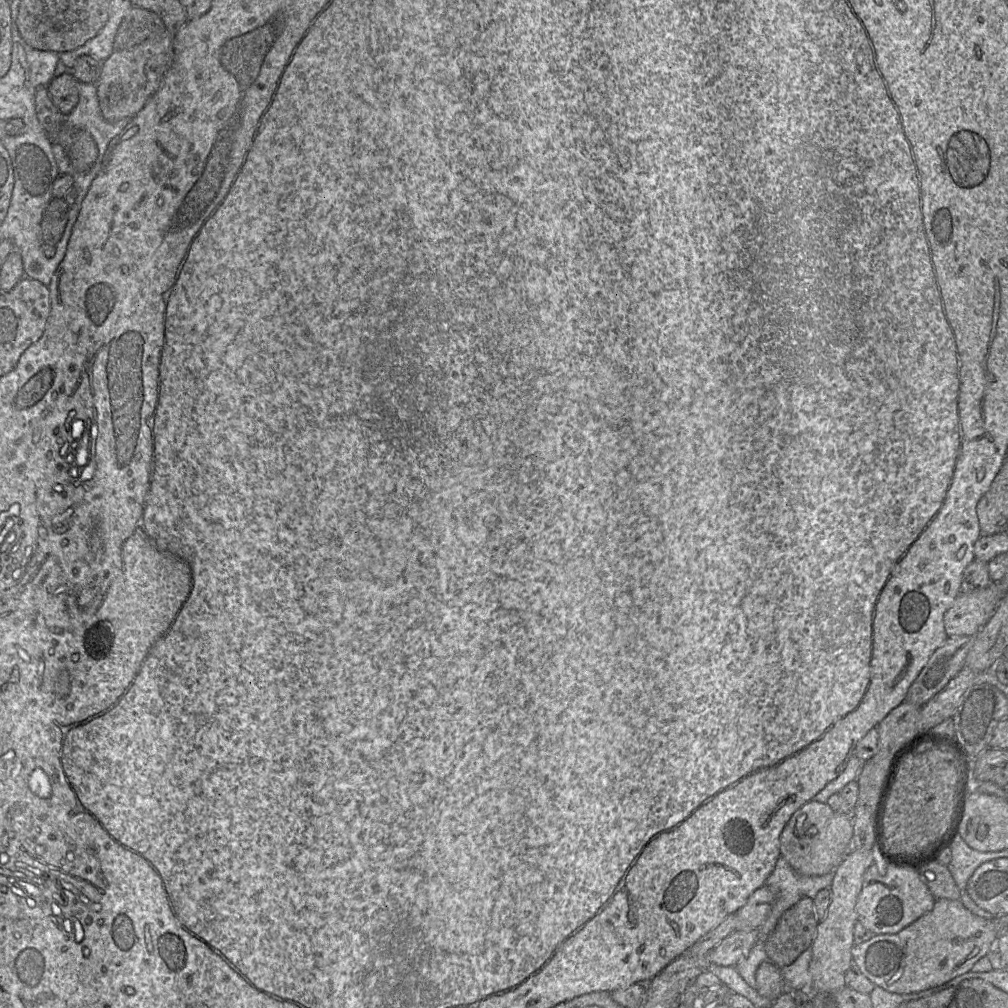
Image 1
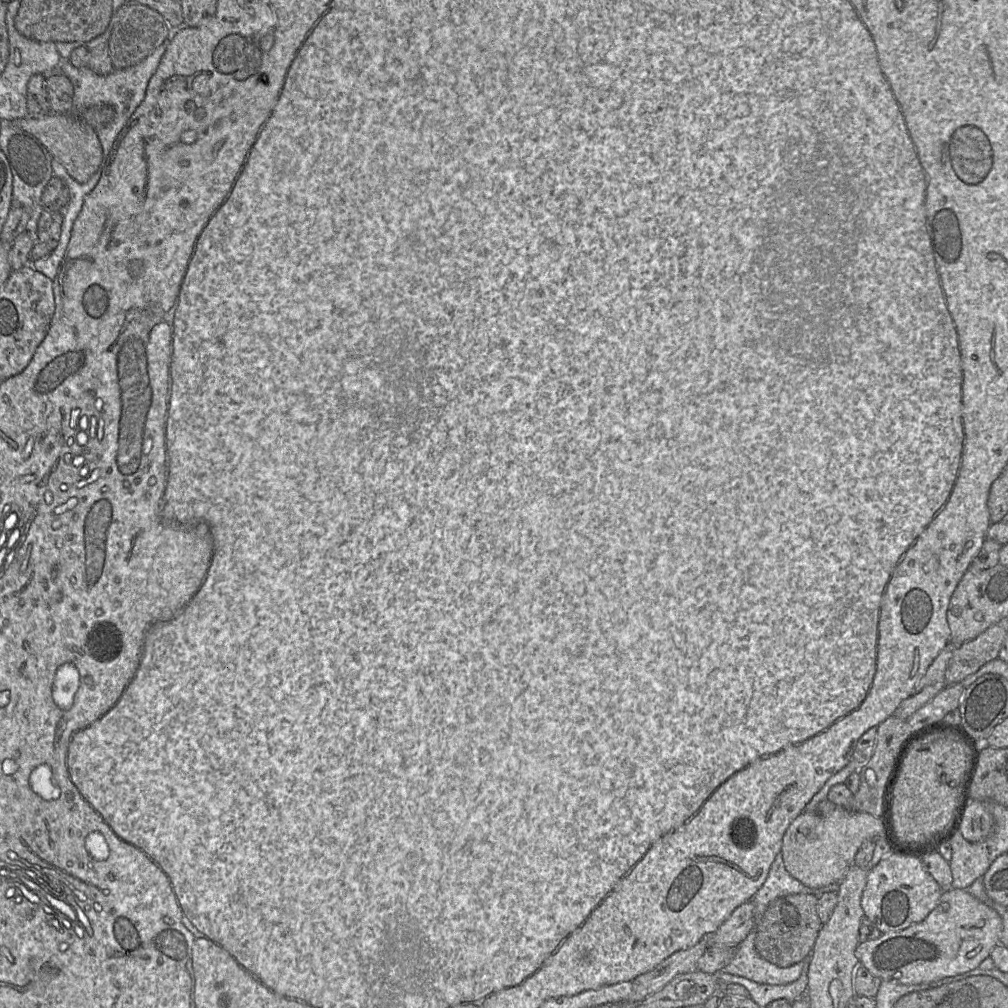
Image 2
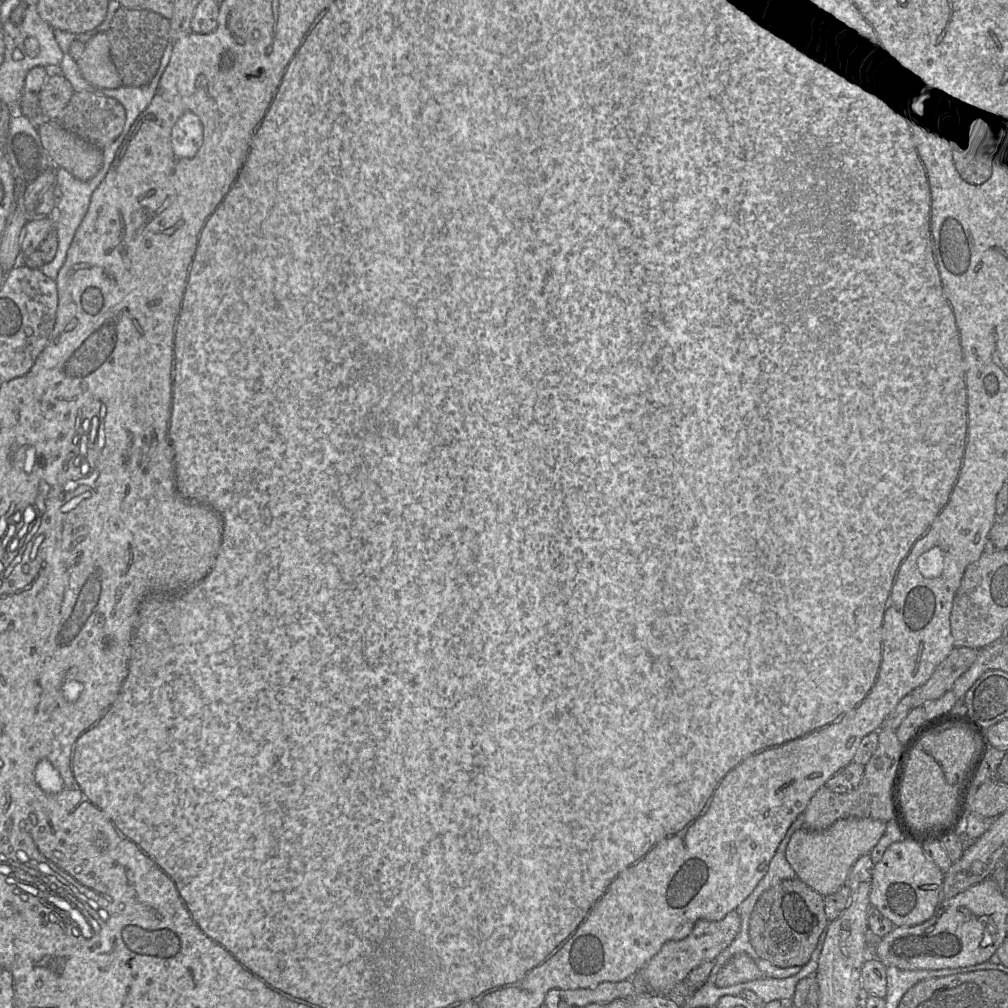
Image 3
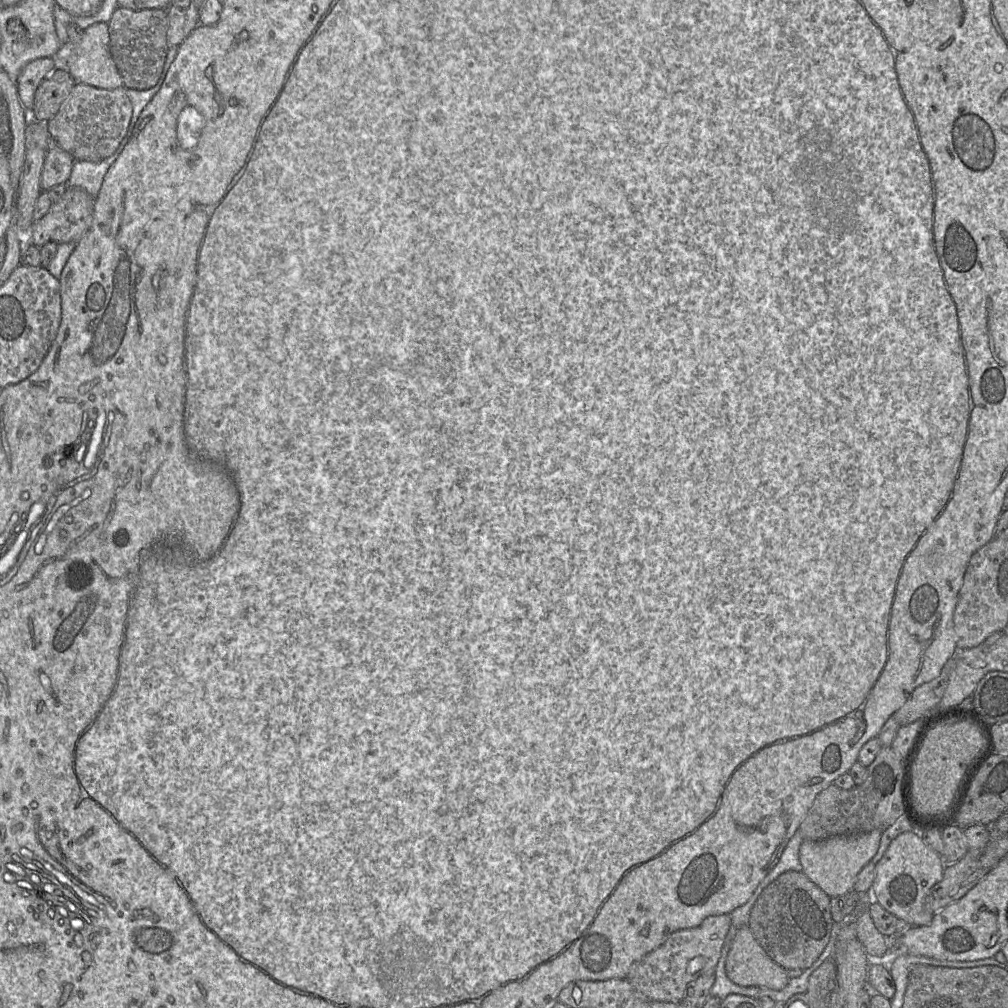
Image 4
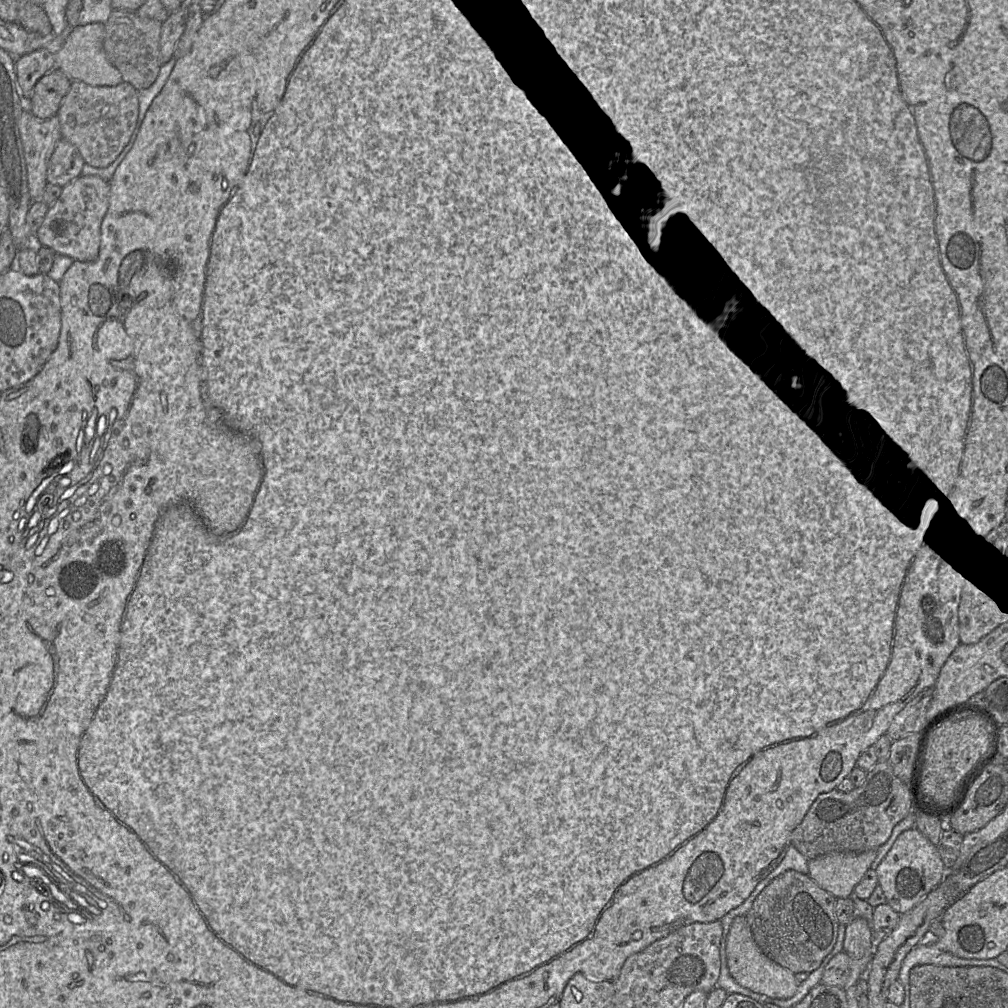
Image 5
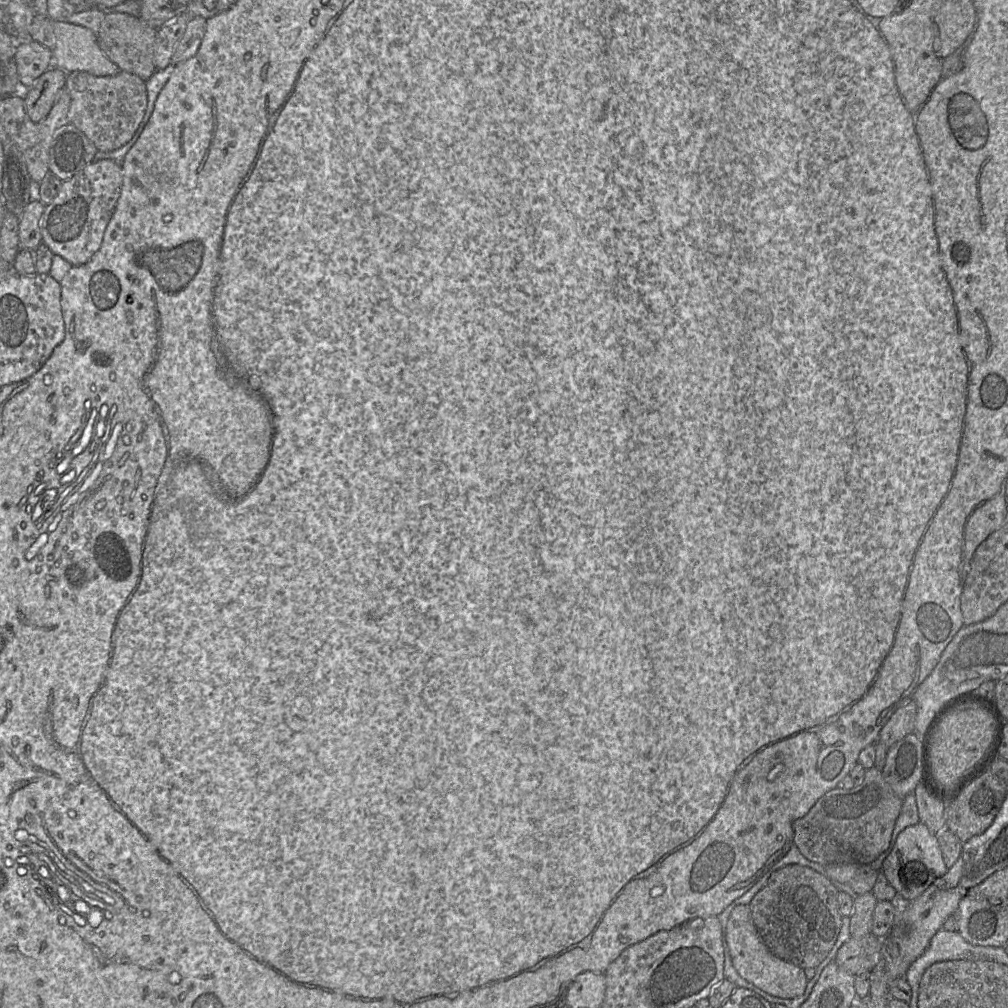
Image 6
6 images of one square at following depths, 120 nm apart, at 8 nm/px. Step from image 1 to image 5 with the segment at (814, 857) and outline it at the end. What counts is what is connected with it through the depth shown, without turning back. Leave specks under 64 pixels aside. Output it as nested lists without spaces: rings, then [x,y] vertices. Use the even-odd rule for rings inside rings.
[[[877,850],[831,852],[808,861],[809,876],[836,899],[847,898],[871,868]]]

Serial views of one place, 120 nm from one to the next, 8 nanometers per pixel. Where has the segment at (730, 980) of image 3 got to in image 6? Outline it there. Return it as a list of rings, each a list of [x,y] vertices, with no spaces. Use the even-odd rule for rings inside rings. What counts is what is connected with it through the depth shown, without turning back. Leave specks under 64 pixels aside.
[[[749,904],[737,905],[731,911],[726,927],[726,941],[733,966],[745,980],[780,998],[796,998],[804,993],[808,983],[804,969],[774,956],[768,950],[753,923]]]

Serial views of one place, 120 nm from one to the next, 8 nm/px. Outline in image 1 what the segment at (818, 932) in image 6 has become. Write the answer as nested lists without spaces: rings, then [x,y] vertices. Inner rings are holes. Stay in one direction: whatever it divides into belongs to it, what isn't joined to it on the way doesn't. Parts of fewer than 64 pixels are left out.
[[[804,897],[786,910],[765,942],[769,959],[779,968],[792,964],[799,955],[812,946],[816,936],[818,920],[812,898]]]

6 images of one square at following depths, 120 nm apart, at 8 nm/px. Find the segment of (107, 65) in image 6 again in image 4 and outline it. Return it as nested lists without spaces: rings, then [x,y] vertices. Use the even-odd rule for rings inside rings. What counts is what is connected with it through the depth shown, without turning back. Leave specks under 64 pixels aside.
[[[95,23],[85,30],[78,44],[70,45],[63,55],[56,56],[58,65],[64,65],[76,83],[83,83],[101,89],[113,90],[123,86],[122,77],[110,52],[108,24]]]

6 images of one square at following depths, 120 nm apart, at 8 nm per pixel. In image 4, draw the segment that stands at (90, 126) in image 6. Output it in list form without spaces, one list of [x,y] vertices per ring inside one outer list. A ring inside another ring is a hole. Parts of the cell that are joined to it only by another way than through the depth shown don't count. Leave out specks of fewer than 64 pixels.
[[[76,83],[58,113],[47,121],[47,127],[53,143],[59,145],[75,160],[99,162],[117,150],[127,133],[132,111],[125,87],[106,90]]]

